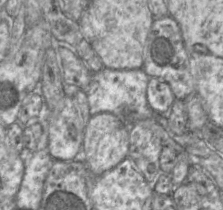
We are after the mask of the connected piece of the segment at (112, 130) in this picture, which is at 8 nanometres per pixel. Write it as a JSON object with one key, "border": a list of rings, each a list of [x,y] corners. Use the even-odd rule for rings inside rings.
{"border":[[[101,112],[89,118],[84,128],[80,158],[84,161],[91,177],[98,177],[114,168],[128,157],[128,151],[129,127],[120,118],[108,112]]]}

